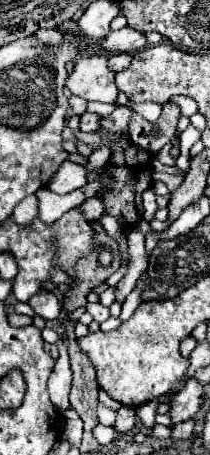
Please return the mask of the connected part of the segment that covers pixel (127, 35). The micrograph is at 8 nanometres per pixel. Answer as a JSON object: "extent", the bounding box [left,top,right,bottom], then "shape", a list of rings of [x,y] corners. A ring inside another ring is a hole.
{"extent":[99,28,147,54],"shape":[[[123,28],[123,30],[117,30],[117,32],[109,32],[101,44],[99,44],[99,50],[101,54],[115,54],[115,52],[139,52],[141,48],[147,46],[147,40],[145,40],[145,34],[143,32],[137,32],[133,28]]]}

